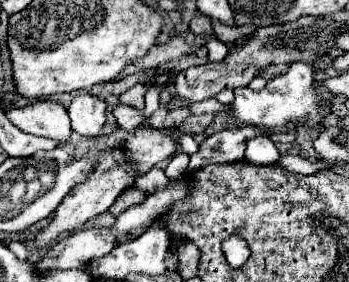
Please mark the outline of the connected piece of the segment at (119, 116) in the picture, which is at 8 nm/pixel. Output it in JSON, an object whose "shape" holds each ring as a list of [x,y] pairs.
{"shape":[[[117,105],[117,107],[113,109],[113,115],[115,115],[115,119],[117,119],[117,125],[119,125],[121,129],[125,129],[125,131],[131,131],[131,129],[135,129],[135,127],[139,127],[139,125],[143,123],[143,121],[129,121],[129,115],[131,115],[131,117],[141,115],[139,109],[135,109],[133,105]]]}

